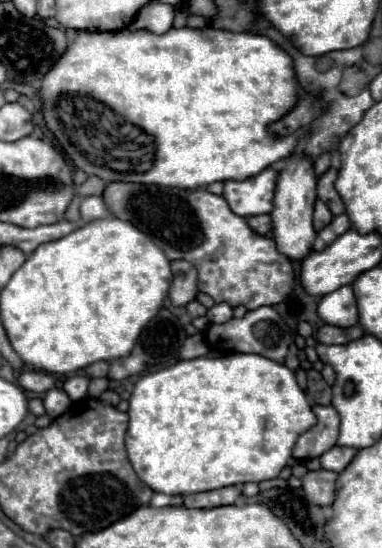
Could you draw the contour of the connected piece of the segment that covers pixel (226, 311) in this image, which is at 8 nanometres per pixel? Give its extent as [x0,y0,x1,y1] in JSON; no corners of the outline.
[207,303,233,323]

